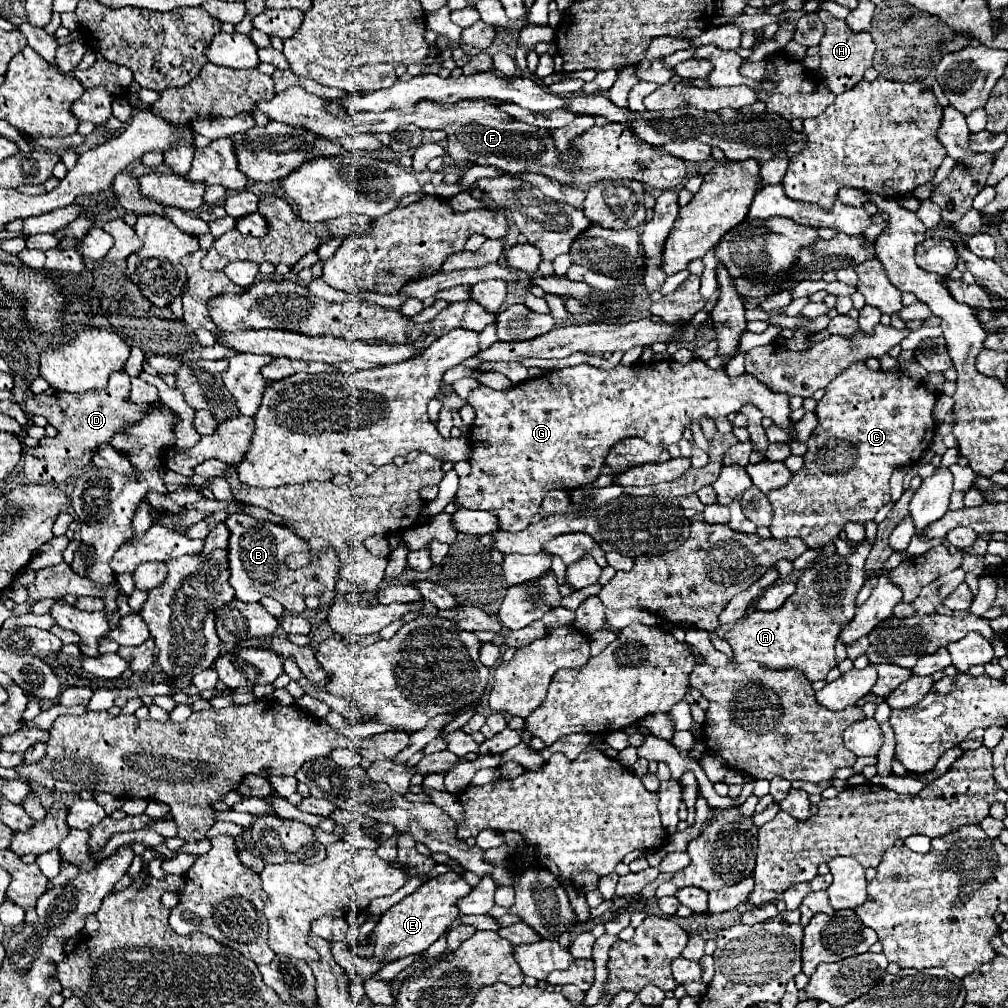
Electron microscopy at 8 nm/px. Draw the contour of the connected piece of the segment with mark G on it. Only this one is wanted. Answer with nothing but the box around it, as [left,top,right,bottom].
[457,358,795,532]

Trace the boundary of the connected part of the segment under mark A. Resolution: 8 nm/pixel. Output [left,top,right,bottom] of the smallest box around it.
[727,544,871,682]

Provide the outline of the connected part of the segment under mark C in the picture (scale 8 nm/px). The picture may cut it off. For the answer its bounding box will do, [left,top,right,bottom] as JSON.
[769,364,937,548]

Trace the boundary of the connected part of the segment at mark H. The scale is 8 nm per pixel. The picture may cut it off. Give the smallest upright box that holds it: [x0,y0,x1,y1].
[818,10,875,94]

